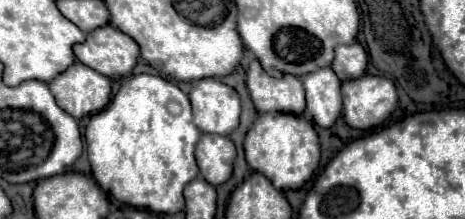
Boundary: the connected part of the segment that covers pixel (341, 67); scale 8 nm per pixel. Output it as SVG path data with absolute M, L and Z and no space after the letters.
M349 43L349 45L337 45L337 53L333 59L331 69L337 73L341 81L357 79L365 75L367 69L367 53L361 47L361 43Z

